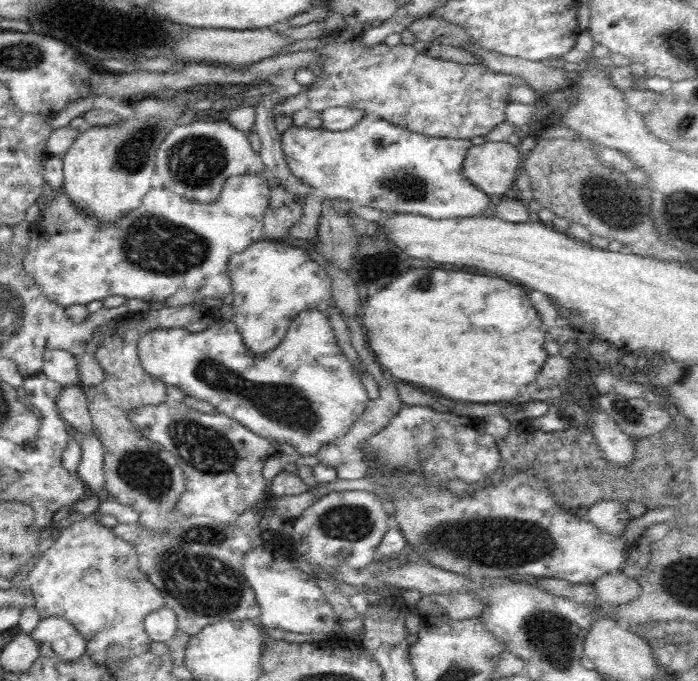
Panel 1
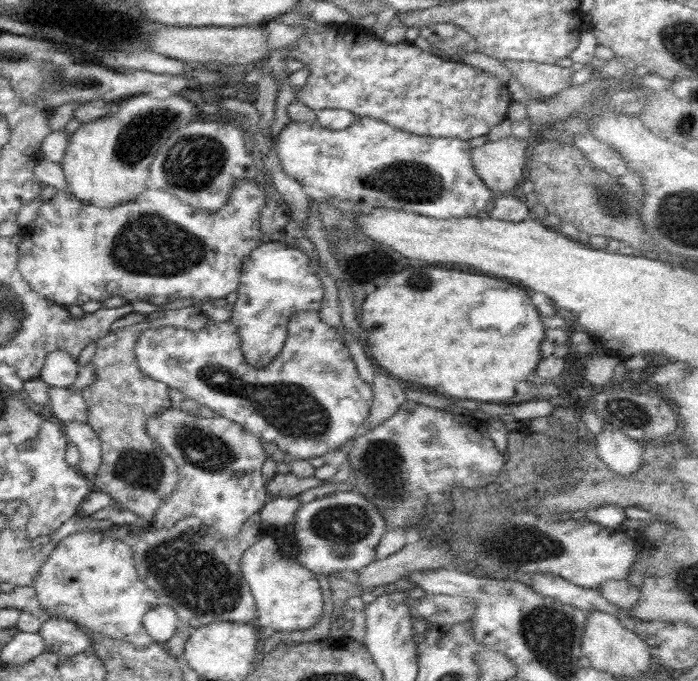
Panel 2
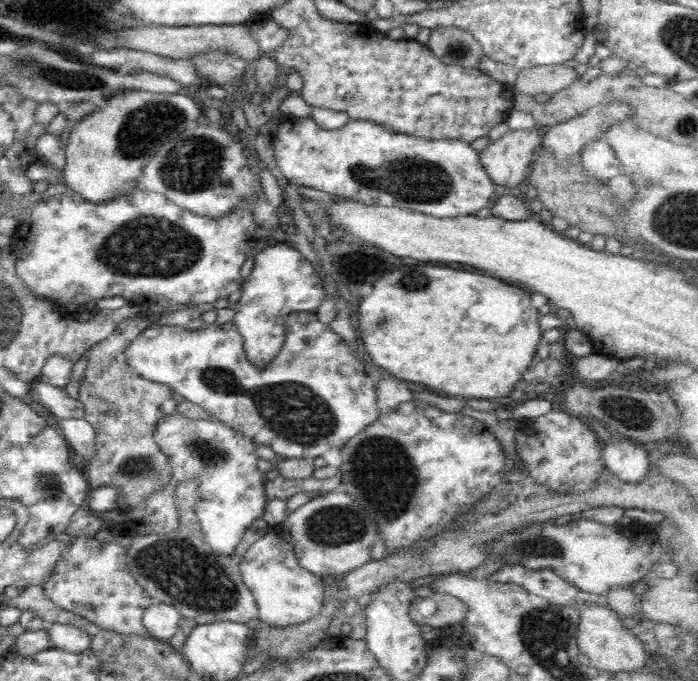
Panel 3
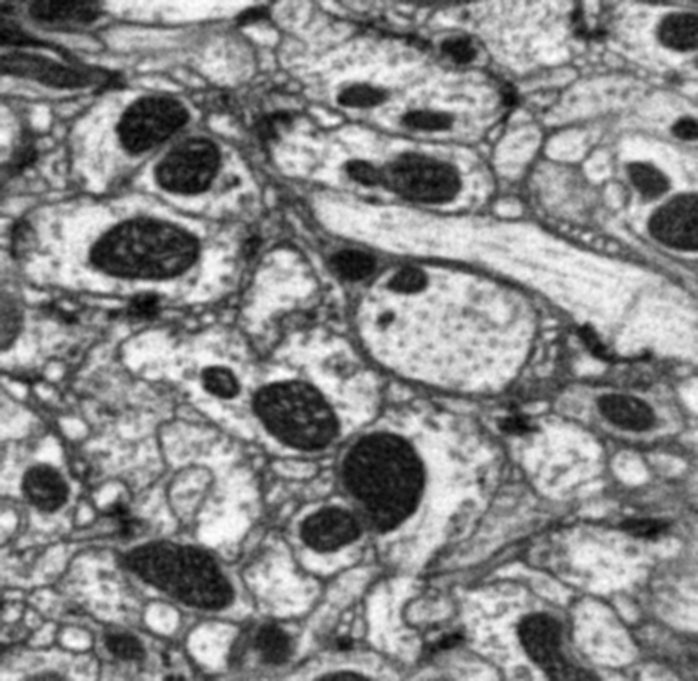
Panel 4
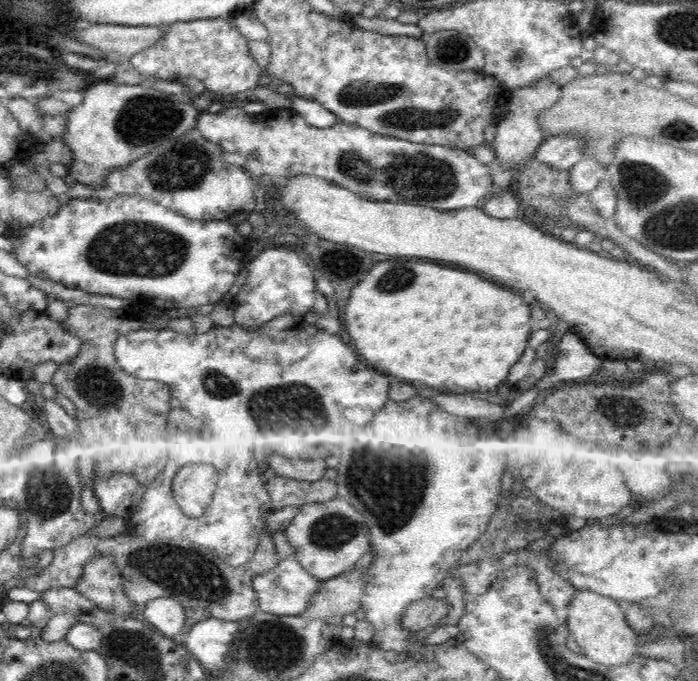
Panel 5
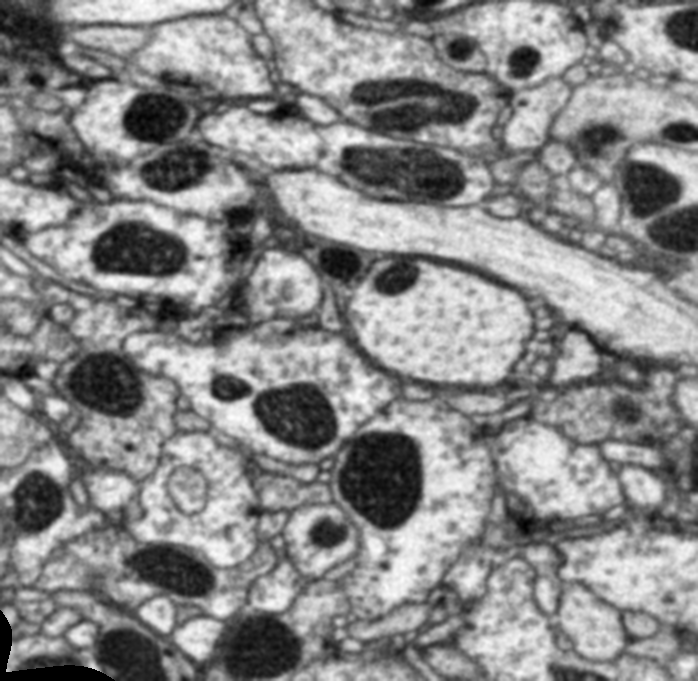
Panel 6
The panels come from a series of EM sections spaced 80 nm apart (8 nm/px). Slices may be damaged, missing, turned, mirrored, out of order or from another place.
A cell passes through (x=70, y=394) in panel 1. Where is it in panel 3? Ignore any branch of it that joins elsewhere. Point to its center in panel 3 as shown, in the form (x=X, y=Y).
(x=60, y=406)

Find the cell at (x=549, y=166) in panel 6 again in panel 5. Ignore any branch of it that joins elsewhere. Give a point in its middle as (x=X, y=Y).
(x=561, y=152)

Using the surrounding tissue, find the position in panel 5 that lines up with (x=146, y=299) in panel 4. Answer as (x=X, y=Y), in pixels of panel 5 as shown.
(x=140, y=299)

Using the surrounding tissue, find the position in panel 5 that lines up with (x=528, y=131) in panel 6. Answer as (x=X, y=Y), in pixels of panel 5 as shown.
(x=522, y=131)

